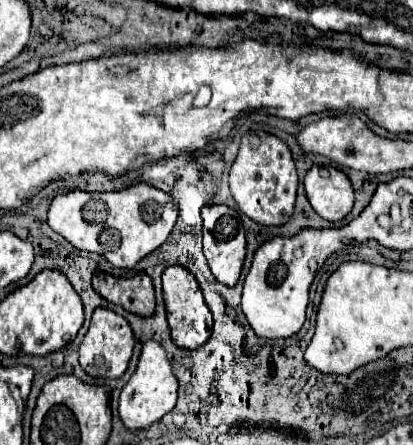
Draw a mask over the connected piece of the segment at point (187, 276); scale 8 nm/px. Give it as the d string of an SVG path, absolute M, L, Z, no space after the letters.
M171 266L163 272L163 298L165 298L165 308L167 308L167 322L171 328L171 338L175 346L195 350L203 346L209 336L211 336L211 326L213 318L211 312L203 300L203 292L195 280L195 276L183 268L183 266Z

